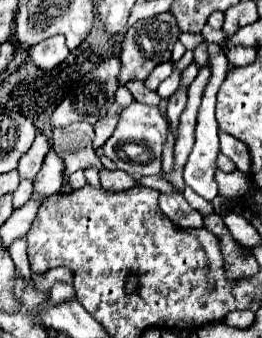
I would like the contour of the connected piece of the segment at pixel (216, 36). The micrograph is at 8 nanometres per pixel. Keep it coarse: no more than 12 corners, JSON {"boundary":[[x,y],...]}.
{"boundary":[[203,27],[205,43],[221,43],[227,35],[219,29]]}

